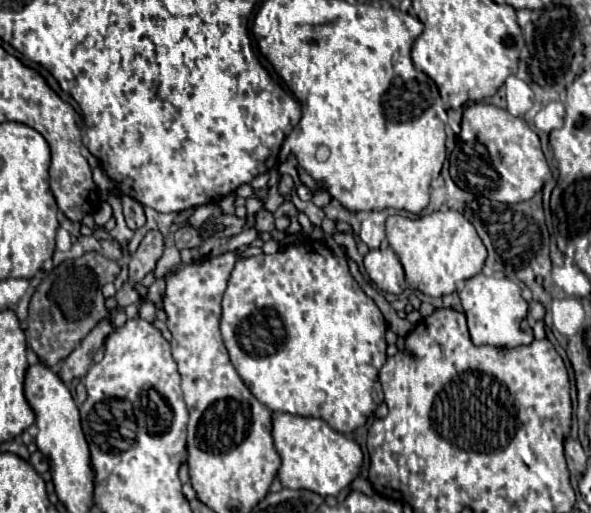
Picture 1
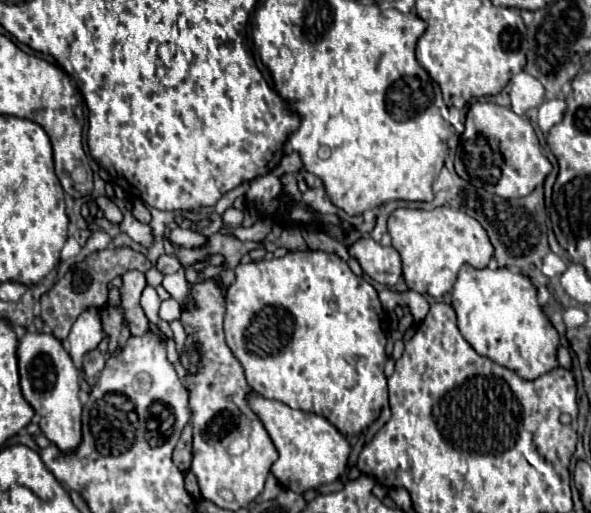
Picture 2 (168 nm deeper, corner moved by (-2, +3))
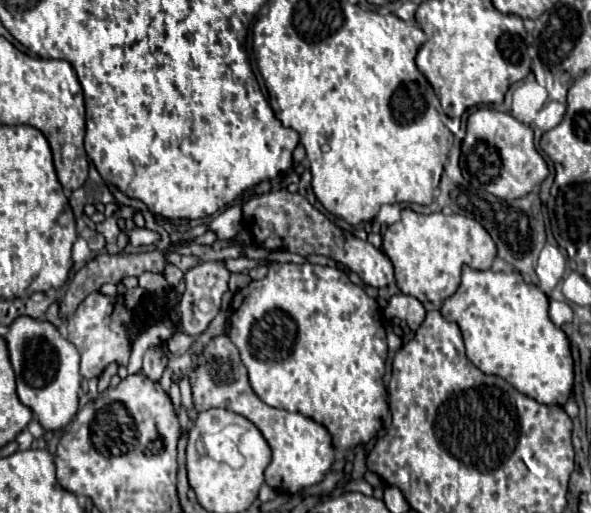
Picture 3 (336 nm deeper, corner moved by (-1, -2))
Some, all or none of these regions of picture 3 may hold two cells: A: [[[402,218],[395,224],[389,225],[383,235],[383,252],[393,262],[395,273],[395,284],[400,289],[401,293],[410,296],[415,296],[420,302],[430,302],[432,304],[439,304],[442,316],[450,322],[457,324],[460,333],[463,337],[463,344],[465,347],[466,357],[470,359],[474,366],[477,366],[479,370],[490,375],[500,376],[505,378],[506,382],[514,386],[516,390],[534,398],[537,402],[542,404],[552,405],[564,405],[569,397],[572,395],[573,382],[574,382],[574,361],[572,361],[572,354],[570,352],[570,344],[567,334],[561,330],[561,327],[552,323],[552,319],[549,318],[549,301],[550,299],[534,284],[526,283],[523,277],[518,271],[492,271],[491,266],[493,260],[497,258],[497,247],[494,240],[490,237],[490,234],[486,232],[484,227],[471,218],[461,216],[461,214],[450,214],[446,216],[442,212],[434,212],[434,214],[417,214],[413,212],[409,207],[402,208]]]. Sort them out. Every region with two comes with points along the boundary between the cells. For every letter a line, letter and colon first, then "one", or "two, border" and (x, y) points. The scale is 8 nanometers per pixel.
A: two, border (490, 269), (476, 270), (465, 264), (460, 269), (458, 287), (439, 304)

